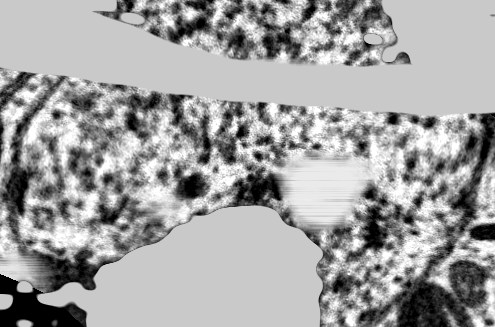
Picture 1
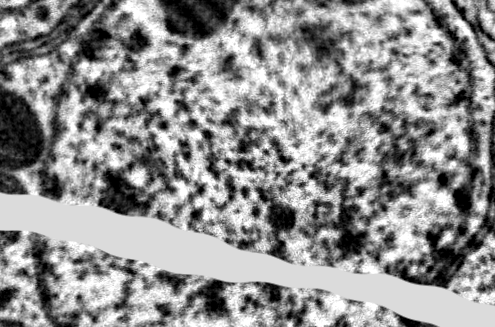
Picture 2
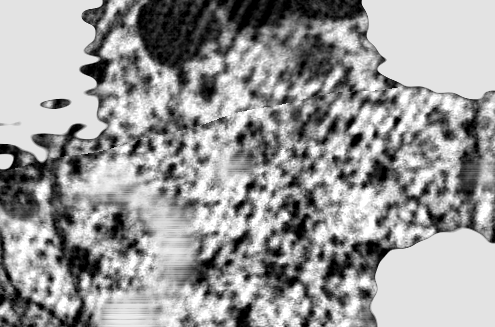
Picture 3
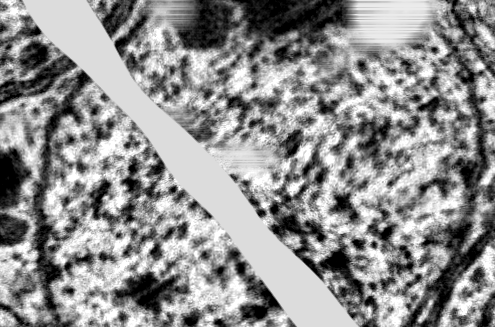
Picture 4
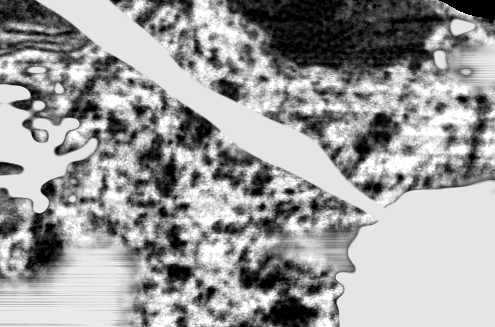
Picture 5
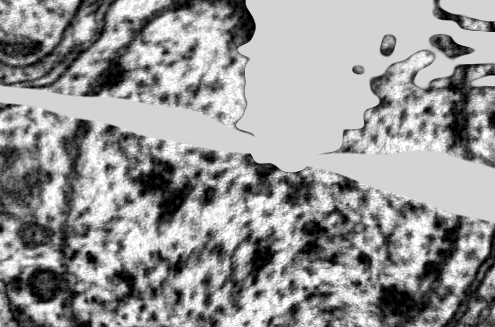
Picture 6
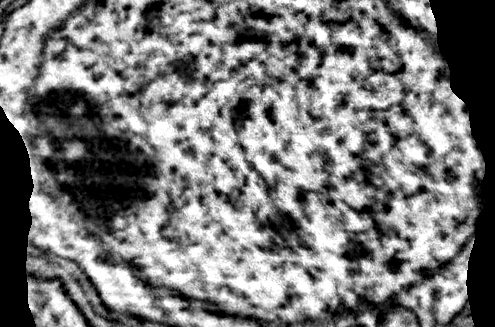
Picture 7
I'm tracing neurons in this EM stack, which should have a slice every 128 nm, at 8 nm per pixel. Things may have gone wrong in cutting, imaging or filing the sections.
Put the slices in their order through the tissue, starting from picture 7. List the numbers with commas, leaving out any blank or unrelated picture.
7, 6, 5, 4, 3, 2, 1

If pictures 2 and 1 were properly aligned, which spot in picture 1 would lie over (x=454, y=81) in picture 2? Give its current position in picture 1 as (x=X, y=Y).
(x=44, y=117)

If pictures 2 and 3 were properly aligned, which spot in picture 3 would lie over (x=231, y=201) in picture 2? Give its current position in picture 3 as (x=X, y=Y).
(x=236, y=218)

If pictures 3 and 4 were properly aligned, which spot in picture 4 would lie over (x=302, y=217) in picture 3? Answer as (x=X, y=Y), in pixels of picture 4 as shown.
(x=297, y=216)

